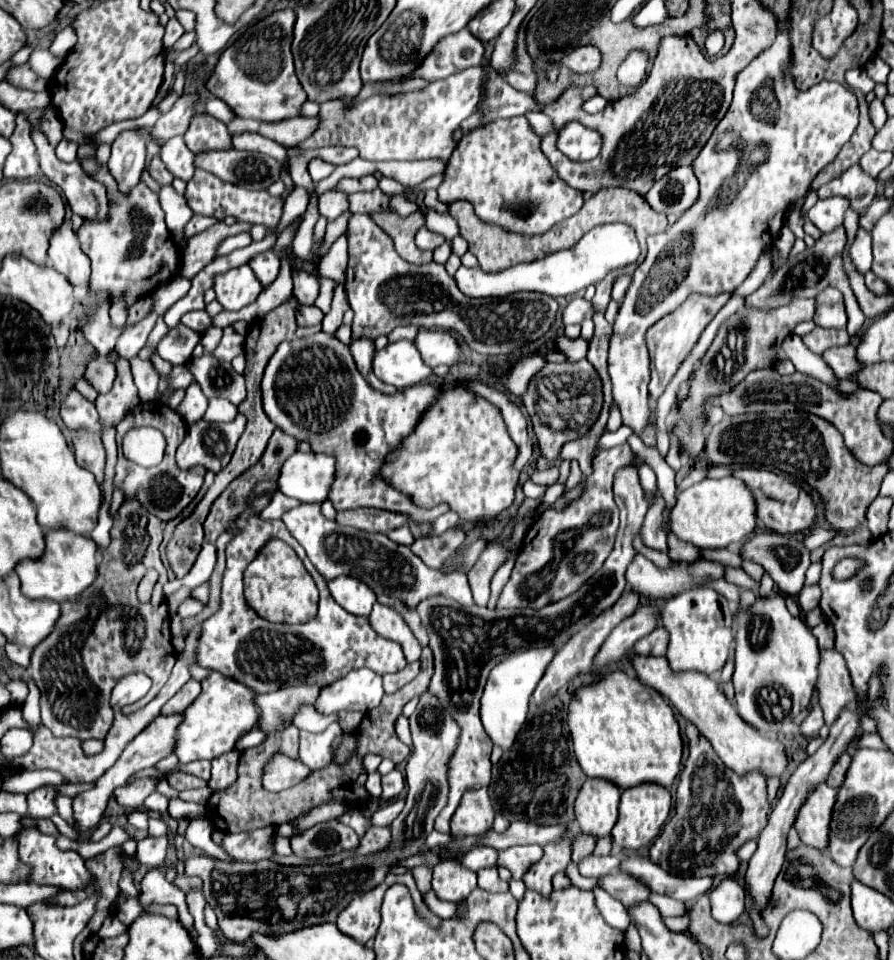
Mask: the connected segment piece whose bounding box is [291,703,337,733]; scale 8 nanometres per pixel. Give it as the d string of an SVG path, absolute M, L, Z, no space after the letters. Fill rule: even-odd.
M303 705L291 719L291 725L295 725L297 729L303 731L311 731L311 733L321 733L327 729L329 723L335 723L337 717L335 715L321 715L315 711L315 705Z

